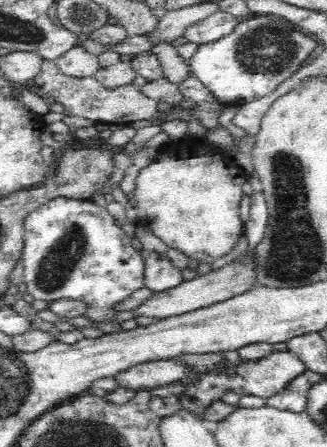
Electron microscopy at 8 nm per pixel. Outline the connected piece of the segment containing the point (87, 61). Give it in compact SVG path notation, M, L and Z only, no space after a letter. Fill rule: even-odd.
M78 45L65 52L56 64L61 73L75 79L93 77L101 69L98 57Z

